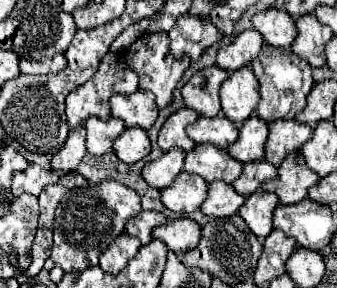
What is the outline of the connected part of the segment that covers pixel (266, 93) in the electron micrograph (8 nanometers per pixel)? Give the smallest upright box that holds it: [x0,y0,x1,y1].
[251,44,313,122]

